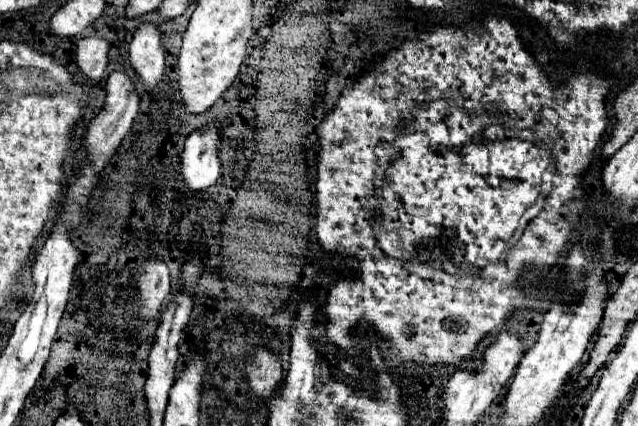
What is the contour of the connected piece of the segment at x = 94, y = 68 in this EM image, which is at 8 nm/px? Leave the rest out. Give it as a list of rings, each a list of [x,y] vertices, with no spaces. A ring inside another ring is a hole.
[[[102,36],[82,38],[76,44],[76,66],[78,70],[96,86],[100,86],[104,78],[104,70],[108,64],[108,42]]]

